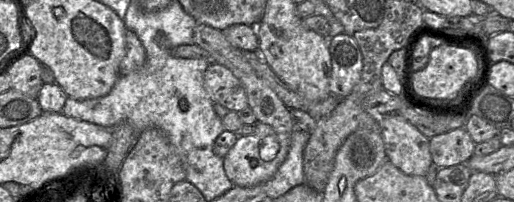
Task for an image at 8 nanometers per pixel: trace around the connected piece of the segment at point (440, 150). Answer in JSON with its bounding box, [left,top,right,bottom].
[429,127,475,168]

